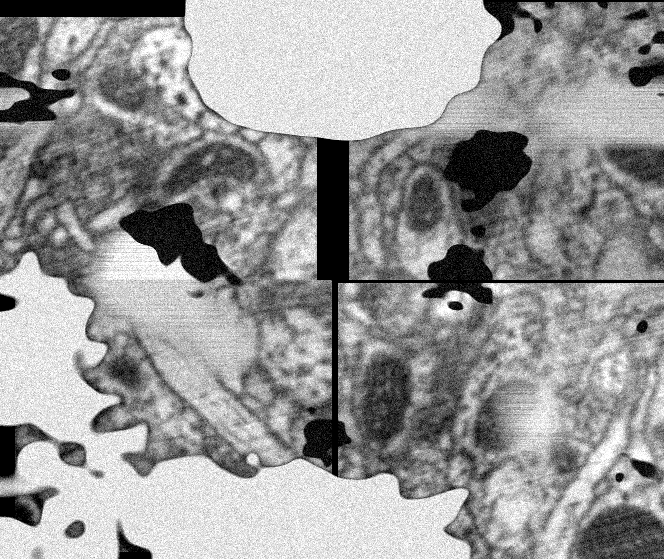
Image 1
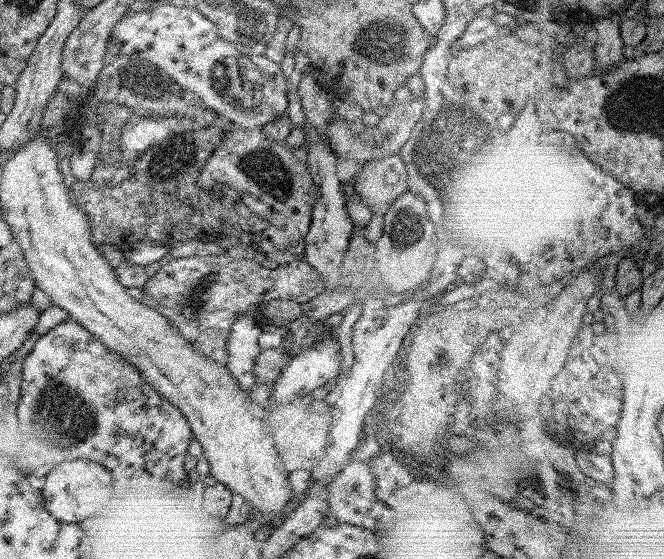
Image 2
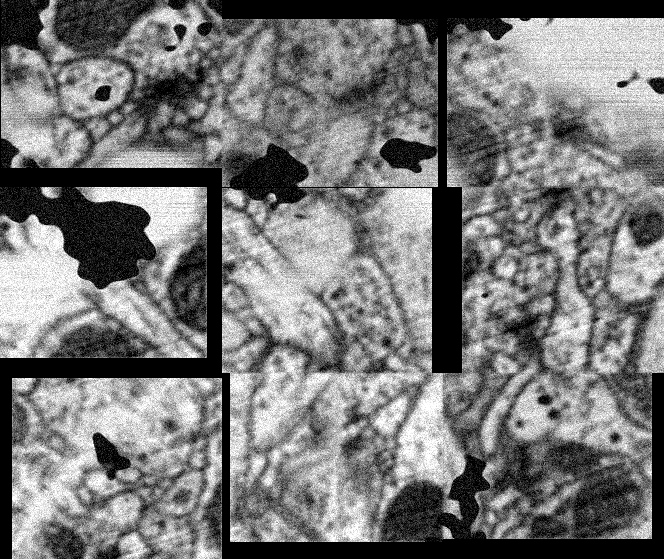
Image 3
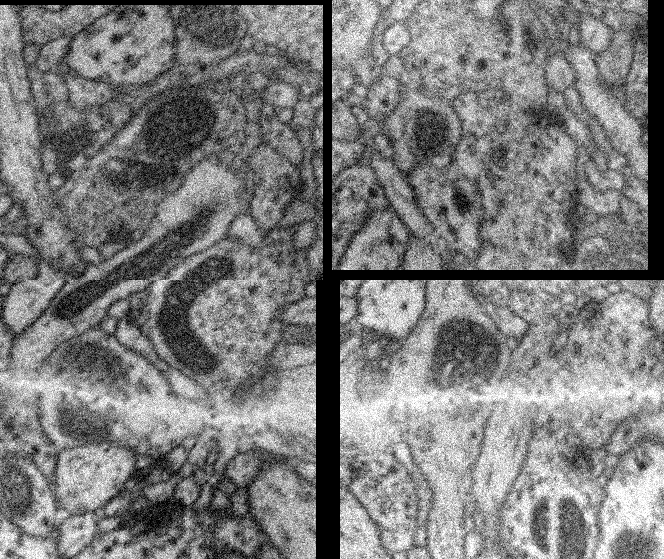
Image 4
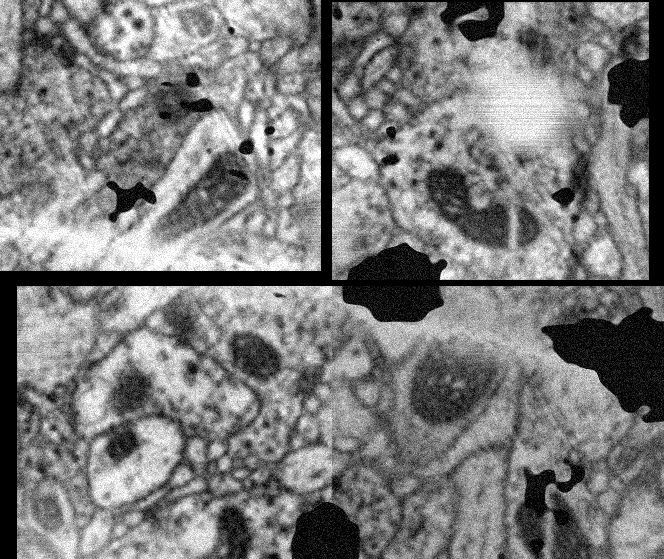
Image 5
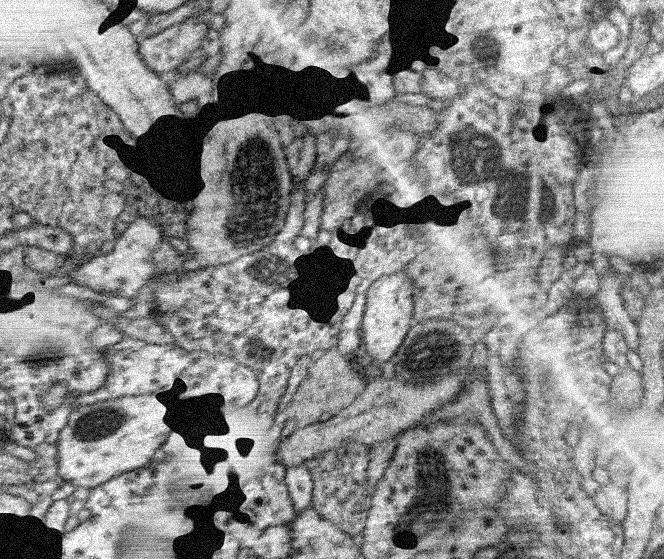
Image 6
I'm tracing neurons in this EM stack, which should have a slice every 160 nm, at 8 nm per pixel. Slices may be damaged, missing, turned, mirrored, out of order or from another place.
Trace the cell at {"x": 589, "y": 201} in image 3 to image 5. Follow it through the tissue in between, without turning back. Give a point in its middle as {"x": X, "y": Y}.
{"x": 356, "y": 222}

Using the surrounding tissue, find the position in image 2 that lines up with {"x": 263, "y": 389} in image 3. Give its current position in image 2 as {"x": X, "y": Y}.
{"x": 466, "y": 417}

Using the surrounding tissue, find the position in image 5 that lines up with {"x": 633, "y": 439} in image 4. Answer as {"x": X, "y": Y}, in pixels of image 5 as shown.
{"x": 629, "y": 455}

